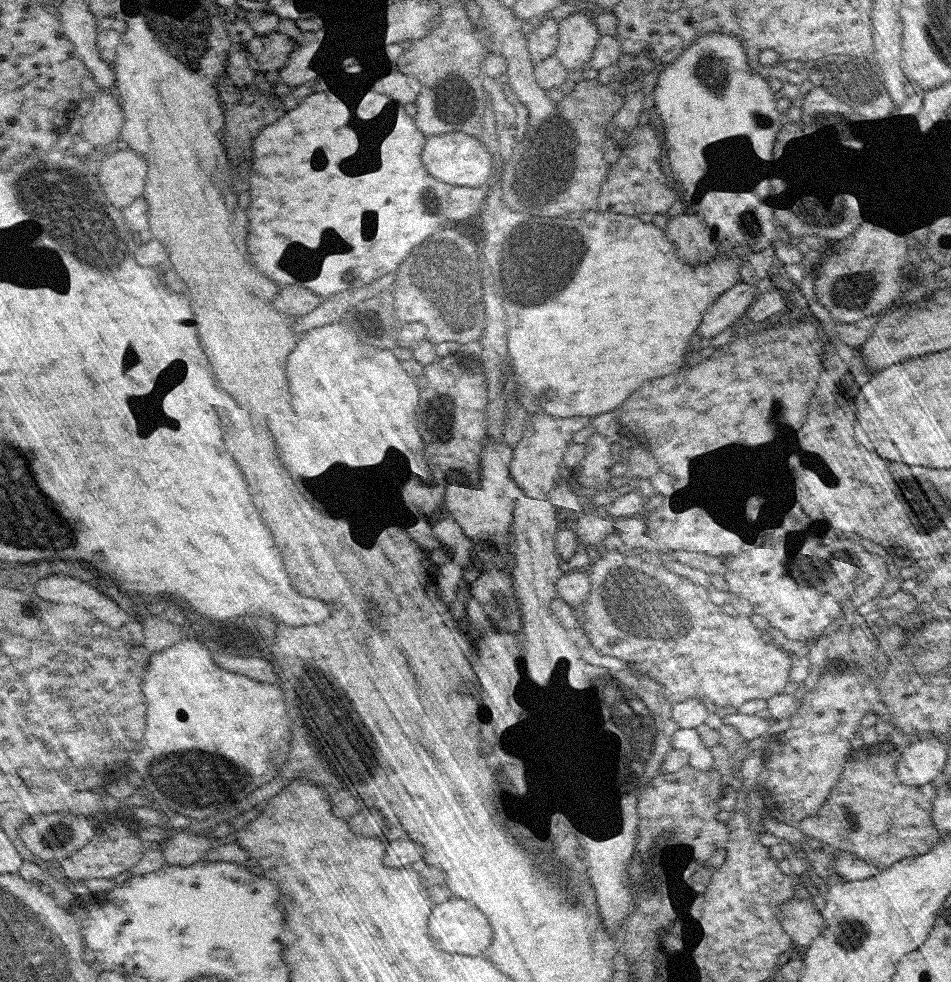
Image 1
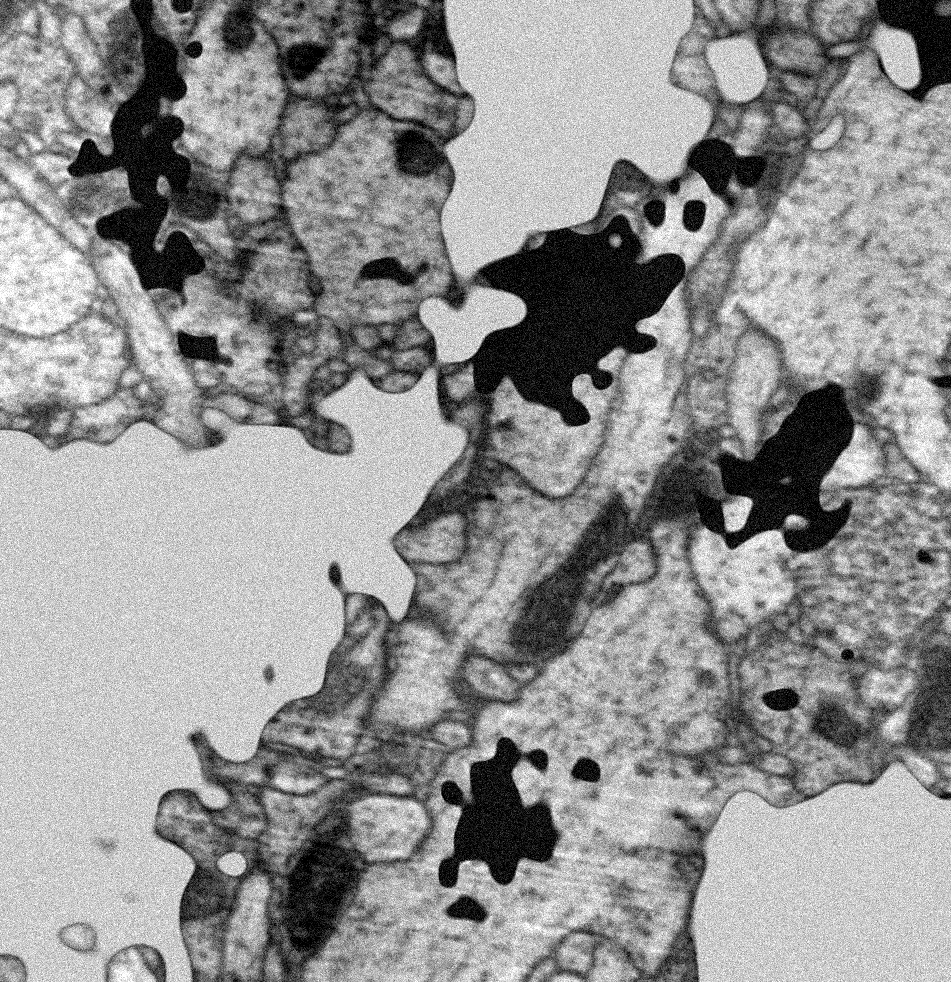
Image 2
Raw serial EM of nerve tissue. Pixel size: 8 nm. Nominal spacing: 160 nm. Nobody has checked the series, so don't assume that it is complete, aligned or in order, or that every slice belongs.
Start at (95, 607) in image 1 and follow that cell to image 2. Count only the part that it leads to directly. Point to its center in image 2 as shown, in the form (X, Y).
(851, 457)

